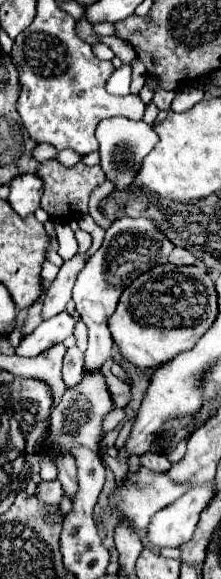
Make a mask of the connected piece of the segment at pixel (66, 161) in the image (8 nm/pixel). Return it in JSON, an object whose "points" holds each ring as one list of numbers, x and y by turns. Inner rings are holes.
{"points":[[68,148,68,150,60,150,58,156,56,156,56,160,60,160,64,166,74,166,74,164,78,164,78,162,82,160,82,156,76,154,76,152,72,152,72,150]]}

